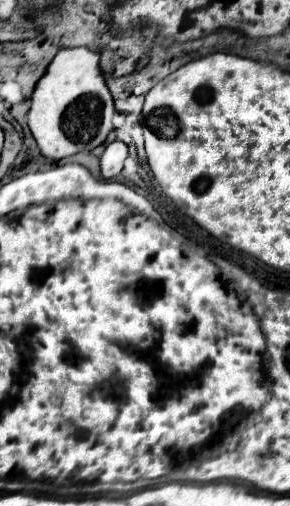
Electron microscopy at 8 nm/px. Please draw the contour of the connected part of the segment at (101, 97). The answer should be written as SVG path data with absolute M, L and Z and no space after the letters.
M85 46L59 50L55 54L55 58L51 60L51 64L47 66L45 74L35 84L35 90L29 98L29 102L31 102L31 108L27 112L27 126L45 158L61 160L61 158L73 156L77 152L91 152L93 148L101 146L105 142L107 134L113 130L111 118L115 114L115 106L113 106L111 92L103 80L101 68L99 68L99 54Z

